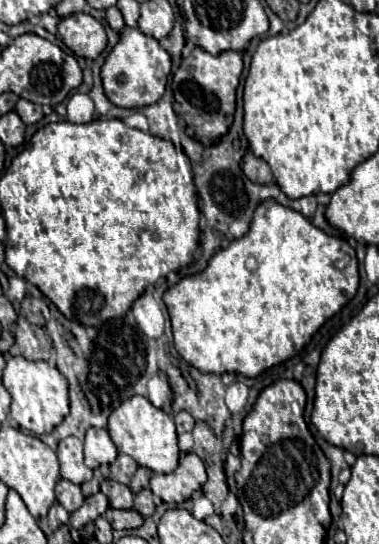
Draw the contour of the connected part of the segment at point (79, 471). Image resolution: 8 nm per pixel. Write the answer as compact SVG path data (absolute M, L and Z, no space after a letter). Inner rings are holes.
M66 437L58 445L58 461L60 461L60 475L76 485L92 479L92 469L86 467L82 455L82 441L78 437Z

